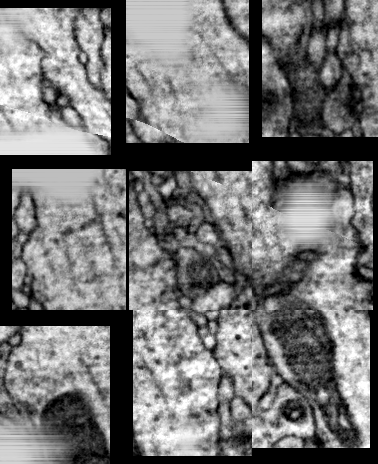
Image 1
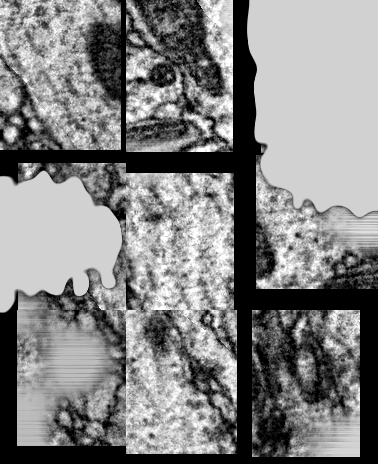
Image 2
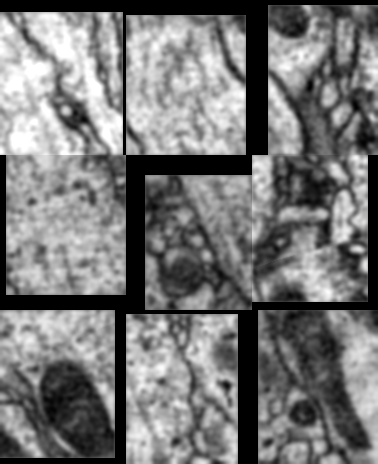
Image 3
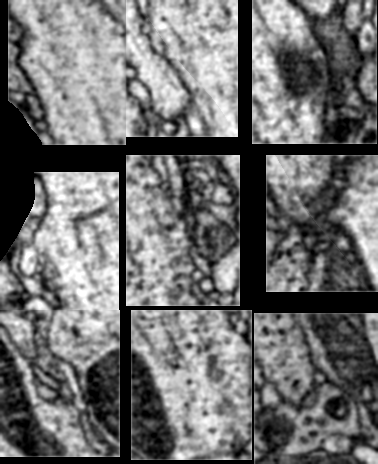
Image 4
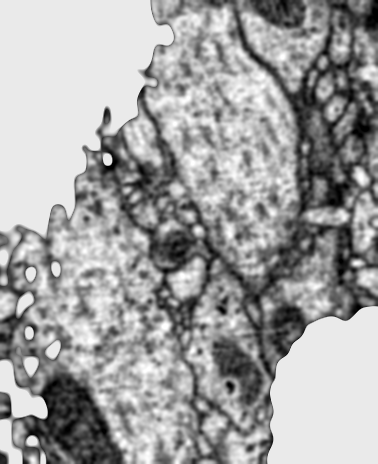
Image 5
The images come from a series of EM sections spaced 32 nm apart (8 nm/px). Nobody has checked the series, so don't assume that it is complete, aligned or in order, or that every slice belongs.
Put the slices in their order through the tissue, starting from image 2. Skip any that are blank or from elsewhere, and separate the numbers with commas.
2, 4, 1, 3, 5

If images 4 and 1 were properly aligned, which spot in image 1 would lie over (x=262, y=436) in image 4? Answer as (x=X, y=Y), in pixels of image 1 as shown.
(x=232, y=445)

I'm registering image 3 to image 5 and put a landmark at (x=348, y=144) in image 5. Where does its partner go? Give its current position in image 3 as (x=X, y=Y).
(x=352, y=154)

